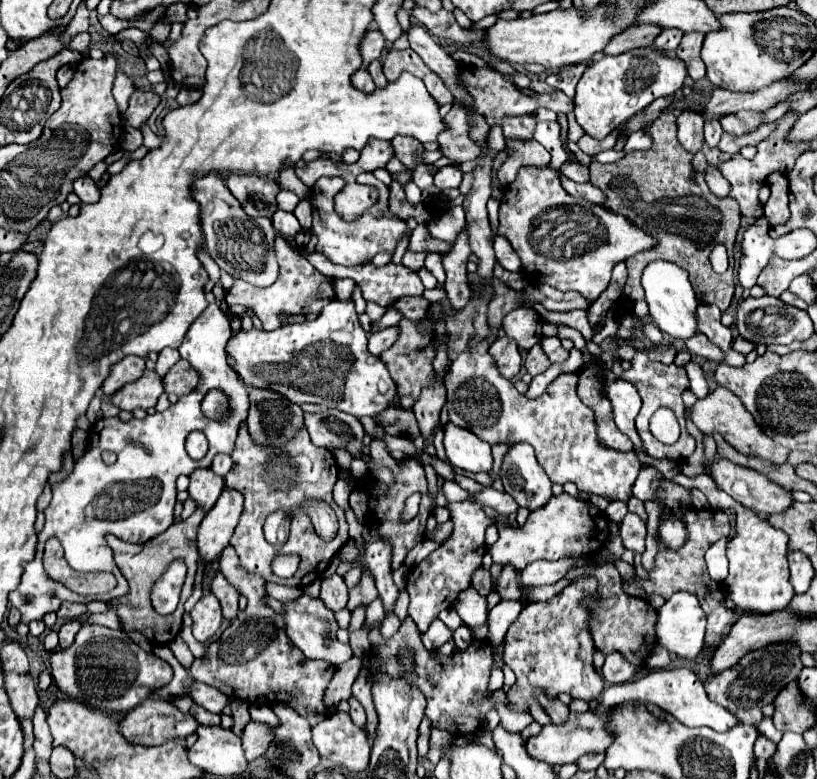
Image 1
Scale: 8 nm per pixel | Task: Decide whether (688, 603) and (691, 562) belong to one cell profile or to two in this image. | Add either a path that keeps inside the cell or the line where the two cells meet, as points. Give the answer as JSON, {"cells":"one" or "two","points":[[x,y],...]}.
{"cells":"two","points":[[666,599],[670,599],[672,594],[681,591],[691,592],[694,596],[698,597],[707,618],[704,649]]}

